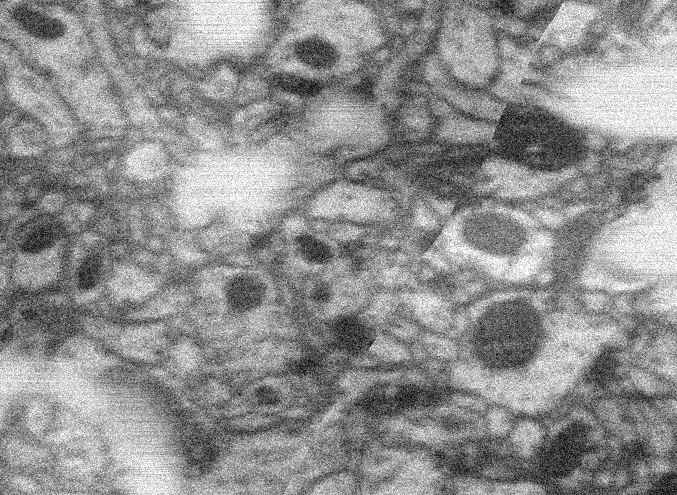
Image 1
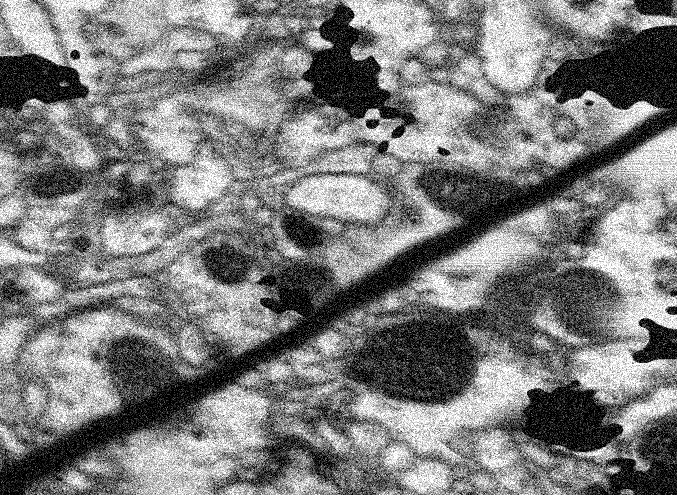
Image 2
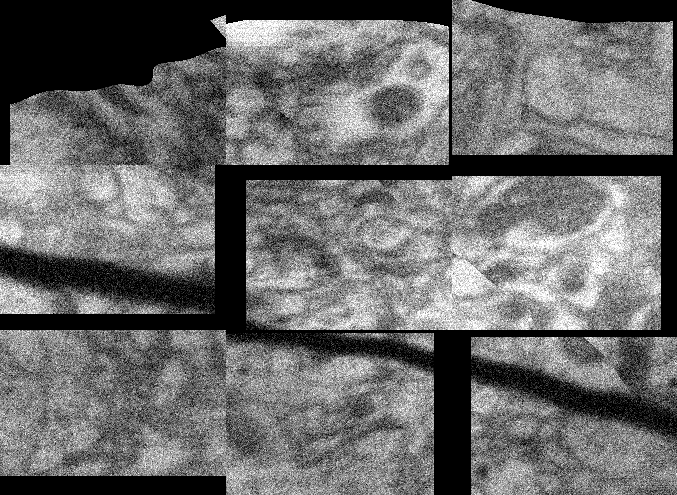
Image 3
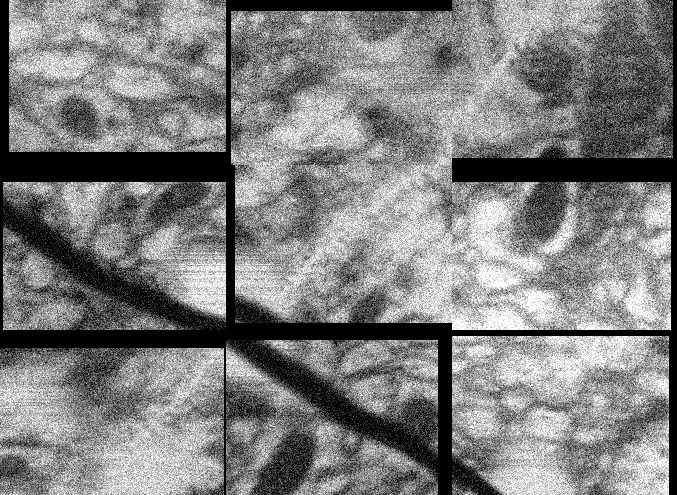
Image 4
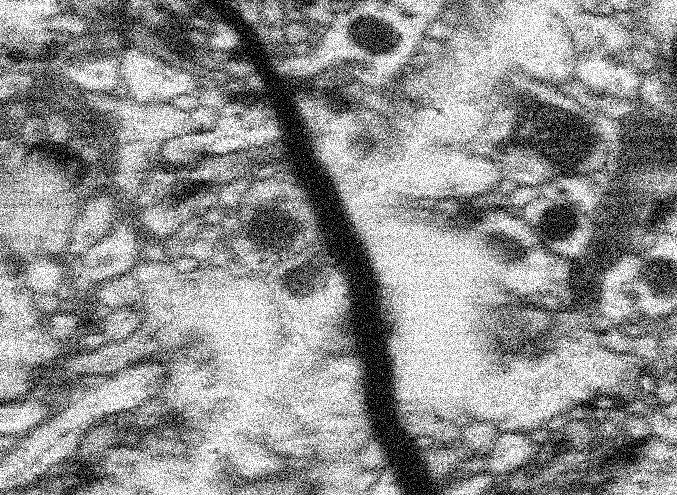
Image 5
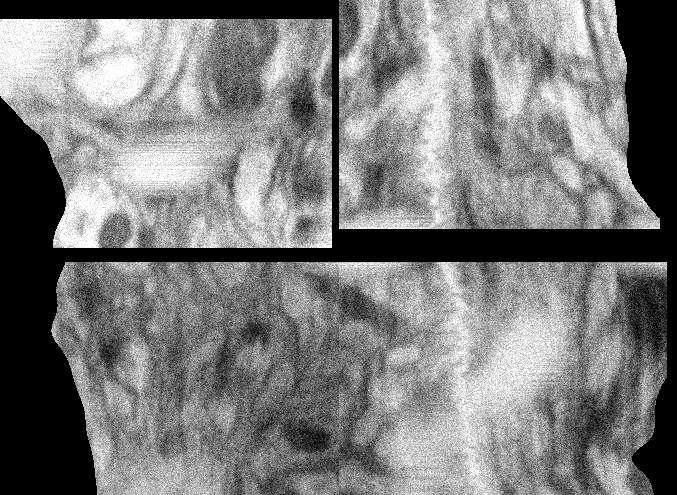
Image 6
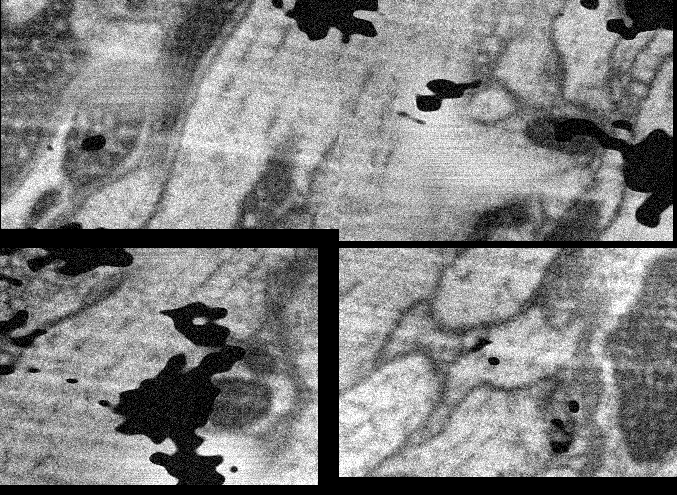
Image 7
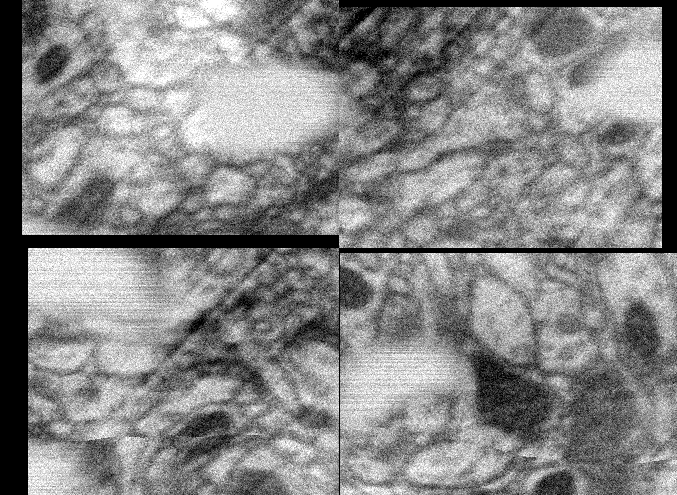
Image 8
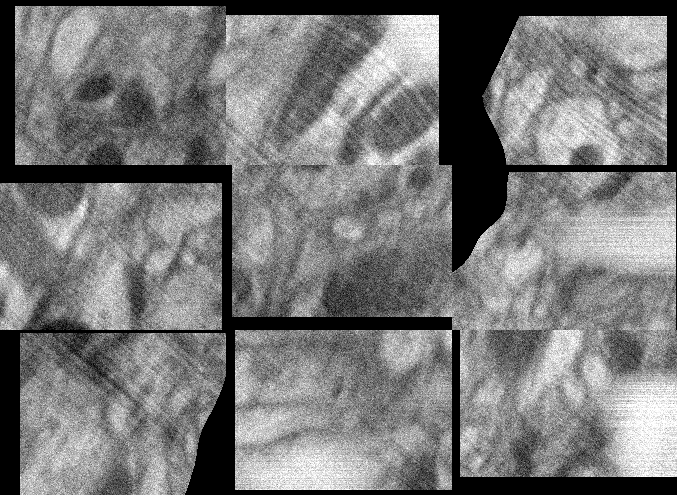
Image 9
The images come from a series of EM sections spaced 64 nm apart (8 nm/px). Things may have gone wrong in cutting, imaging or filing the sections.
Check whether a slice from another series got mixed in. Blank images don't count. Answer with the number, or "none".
7

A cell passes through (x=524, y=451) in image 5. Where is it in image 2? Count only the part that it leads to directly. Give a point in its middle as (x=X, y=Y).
(x=430, y=480)

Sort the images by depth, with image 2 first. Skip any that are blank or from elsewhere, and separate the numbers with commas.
2, 9, 1, 6, 3, 5, 8, 4

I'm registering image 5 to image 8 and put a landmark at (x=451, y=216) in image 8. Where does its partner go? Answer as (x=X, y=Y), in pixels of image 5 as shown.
(x=142, y=421)

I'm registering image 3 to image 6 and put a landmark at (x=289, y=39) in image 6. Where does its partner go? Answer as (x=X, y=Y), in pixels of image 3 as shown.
(x=560, y=248)

